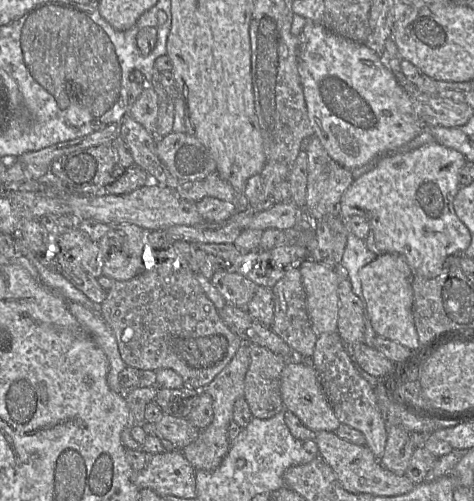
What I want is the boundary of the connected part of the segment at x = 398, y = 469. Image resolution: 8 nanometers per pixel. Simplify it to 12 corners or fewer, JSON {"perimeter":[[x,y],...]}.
{"perimeter":[[388,426],[380,463],[398,476],[406,474],[416,450],[411,433]]}

